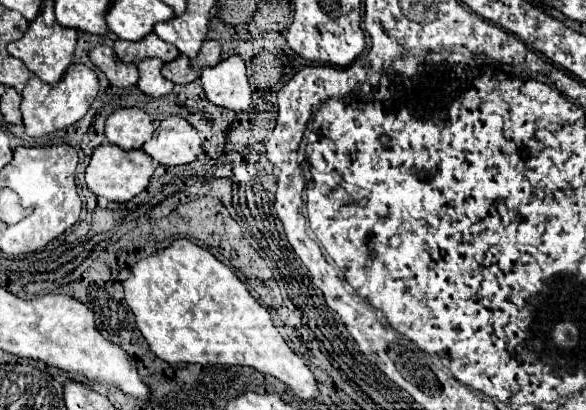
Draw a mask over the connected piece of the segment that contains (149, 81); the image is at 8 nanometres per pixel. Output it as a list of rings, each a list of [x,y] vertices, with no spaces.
[[[148,58],[148,60],[142,60],[138,62],[138,70],[140,70],[140,80],[138,80],[138,88],[148,94],[148,96],[166,96],[172,92],[174,84],[170,80],[166,80],[162,76],[162,60],[156,60],[156,58]]]

